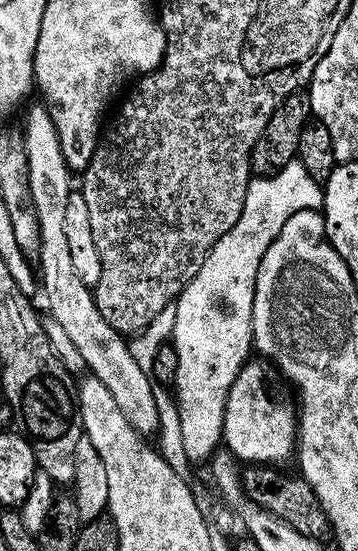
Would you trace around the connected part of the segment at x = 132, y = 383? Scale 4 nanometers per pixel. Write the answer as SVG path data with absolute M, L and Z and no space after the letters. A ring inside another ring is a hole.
M36 102L27 112L21 123L25 154L27 155L27 177L29 190L33 198L33 206L37 210L39 223L39 258L37 276L41 281L41 296L47 299L46 311L69 334L70 341L81 352L86 364L86 371L105 382L105 390L113 394L113 402L117 402L117 410L129 418L133 430L147 438L158 433L159 415L155 401L156 385L150 375L141 366L137 366L137 358L133 358L130 343L101 318L101 310L97 310L92 289L81 278L77 278L77 270L73 267L73 258L69 258L69 241L65 234L65 206L69 206L69 198L73 191L71 185L72 169L65 162L65 154L61 154L61 142L57 138L57 130L53 126L53 118L46 104Z

